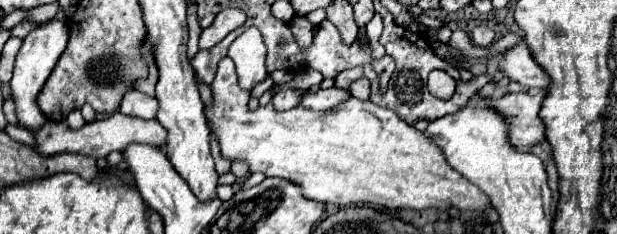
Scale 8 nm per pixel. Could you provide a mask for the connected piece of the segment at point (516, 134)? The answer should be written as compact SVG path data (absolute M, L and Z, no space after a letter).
M540 92L536 96L504 94L498 100L488 100L488 106L502 114L510 124L508 140L514 144L516 150L528 150L530 146L546 140L544 136L546 128L538 116L544 96L546 92Z

